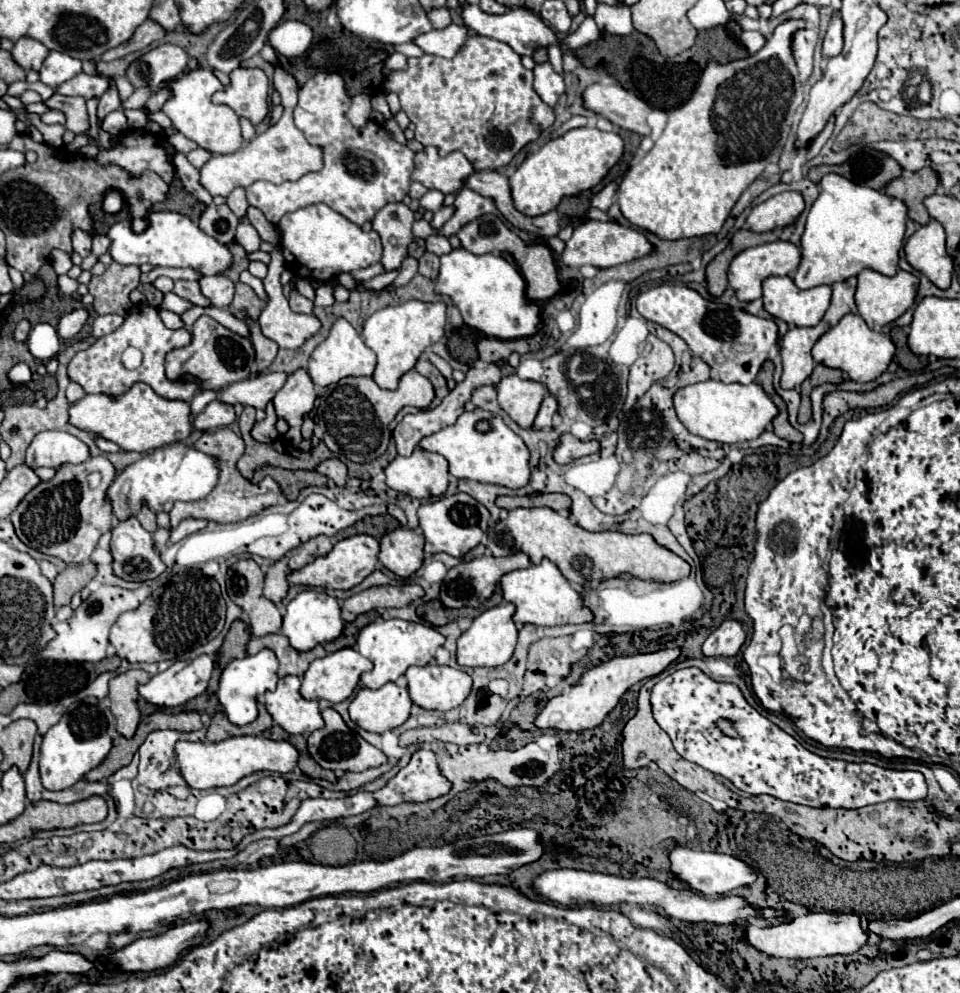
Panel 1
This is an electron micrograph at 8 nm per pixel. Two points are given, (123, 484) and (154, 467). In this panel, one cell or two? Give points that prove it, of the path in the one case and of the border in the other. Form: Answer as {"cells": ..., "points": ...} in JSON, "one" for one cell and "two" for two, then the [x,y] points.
{"cells":"one","points":[[135,474]]}

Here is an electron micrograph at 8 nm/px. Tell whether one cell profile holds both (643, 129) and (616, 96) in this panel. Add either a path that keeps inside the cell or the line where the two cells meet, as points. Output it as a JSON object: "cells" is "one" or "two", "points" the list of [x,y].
{"cells":"one","points":[[630,114]]}

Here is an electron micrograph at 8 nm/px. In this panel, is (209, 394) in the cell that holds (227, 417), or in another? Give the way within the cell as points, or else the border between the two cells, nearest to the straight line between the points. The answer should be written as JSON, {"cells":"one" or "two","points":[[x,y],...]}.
{"cells":"two","points":[[193,418],[196,418],[212,401],[214,401],[214,399],[217,398]]}

